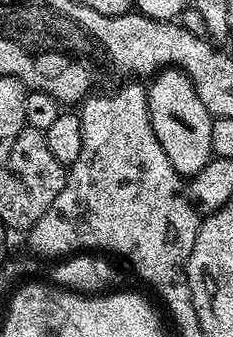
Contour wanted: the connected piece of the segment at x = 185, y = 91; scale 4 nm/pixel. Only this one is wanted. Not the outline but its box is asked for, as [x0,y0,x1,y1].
[146,67,214,179]

